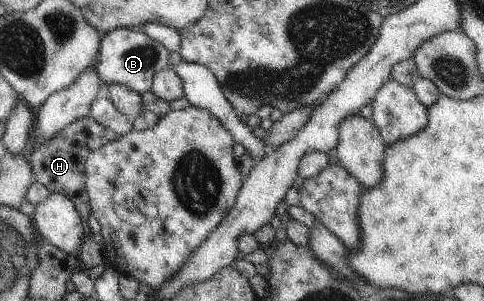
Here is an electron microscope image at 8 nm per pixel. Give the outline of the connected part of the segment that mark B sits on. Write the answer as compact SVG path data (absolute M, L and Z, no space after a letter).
M116 28L103 35L95 58L98 60L93 61L96 62L94 70L98 72L100 84L122 84L140 95L151 91L154 76L170 66L170 52L160 42L149 38L142 30L131 28Z

